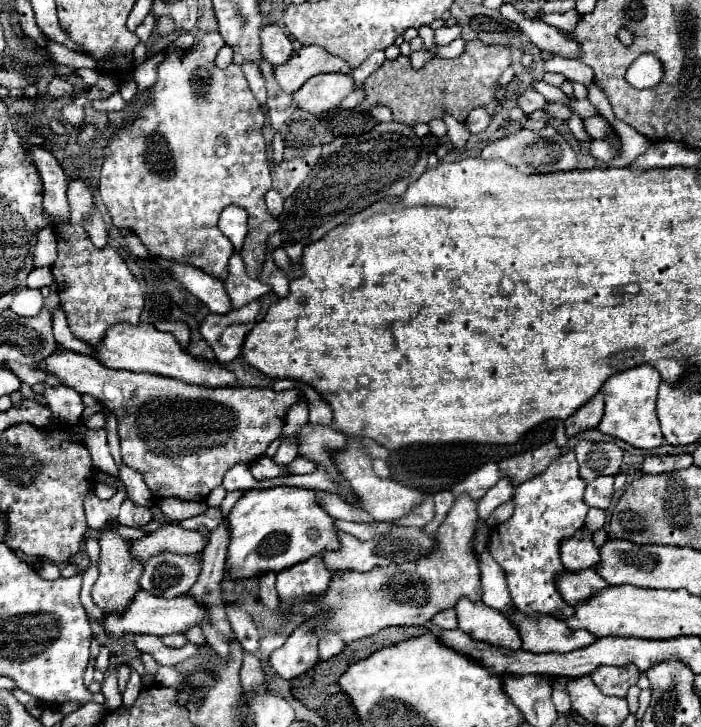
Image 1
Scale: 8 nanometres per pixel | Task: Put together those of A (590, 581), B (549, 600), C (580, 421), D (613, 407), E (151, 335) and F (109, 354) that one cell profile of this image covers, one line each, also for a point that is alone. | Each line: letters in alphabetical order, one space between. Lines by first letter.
A
B
C
D
E F

